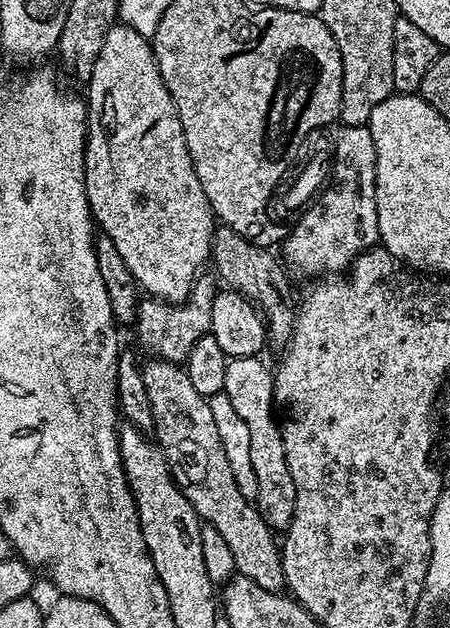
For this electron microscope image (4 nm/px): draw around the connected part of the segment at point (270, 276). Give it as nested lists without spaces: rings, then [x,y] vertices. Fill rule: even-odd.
[[[219,224],[210,244],[212,265],[218,268],[217,276],[226,280],[227,290],[241,293],[258,308],[262,320],[266,322],[266,339],[272,346],[284,347],[290,341],[294,330],[296,312],[296,293],[290,290],[290,277],[287,266],[264,245],[252,243],[244,235],[232,231],[232,227]]]

